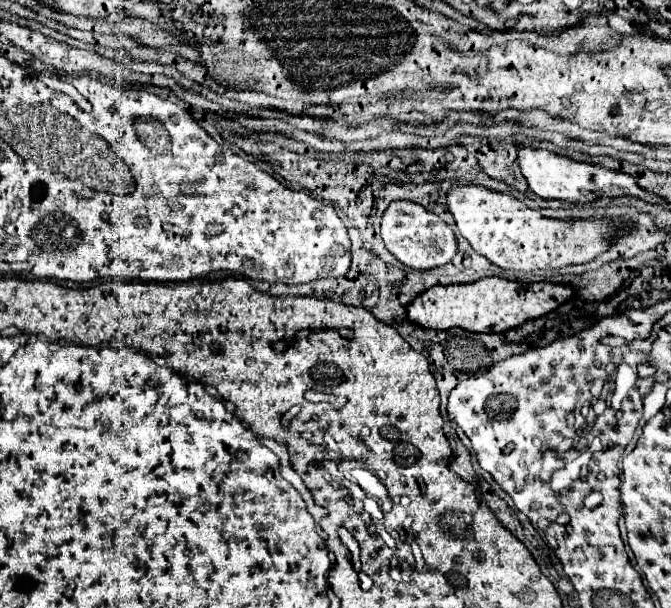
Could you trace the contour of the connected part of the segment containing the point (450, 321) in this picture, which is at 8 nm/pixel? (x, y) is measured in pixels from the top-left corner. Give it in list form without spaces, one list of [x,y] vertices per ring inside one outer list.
[[[491,276],[469,284],[447,284],[447,286],[437,284],[425,290],[411,302],[411,306],[407,306],[407,318],[409,322],[431,330],[463,328],[469,332],[505,332],[509,328],[521,326],[527,320],[553,312],[559,304],[563,304],[571,296],[573,296],[571,286],[553,282],[521,284]]]

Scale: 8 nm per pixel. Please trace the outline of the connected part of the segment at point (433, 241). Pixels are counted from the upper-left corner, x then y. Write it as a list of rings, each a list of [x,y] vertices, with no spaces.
[[[391,202],[381,218],[381,238],[387,250],[405,266],[427,270],[447,264],[457,254],[453,230],[437,216],[415,202]]]

